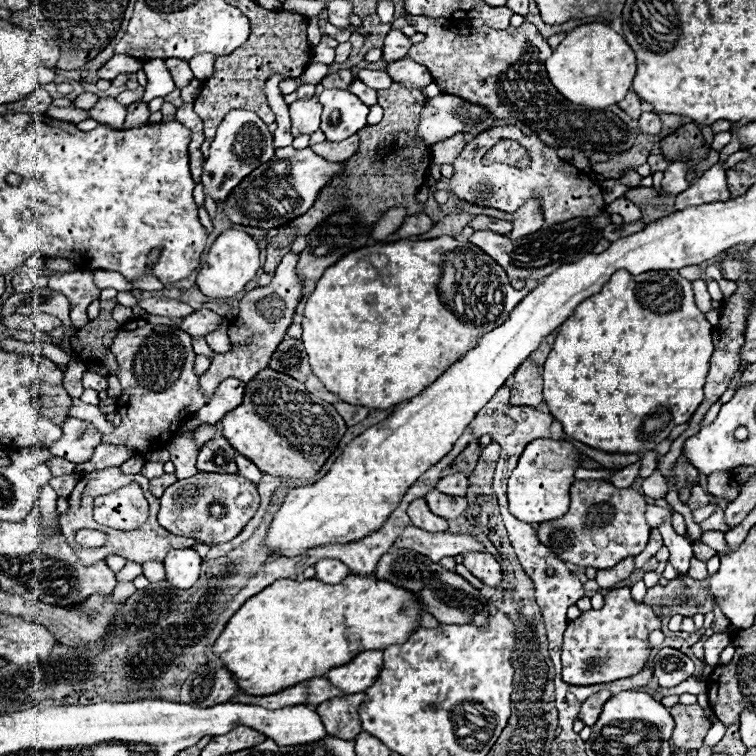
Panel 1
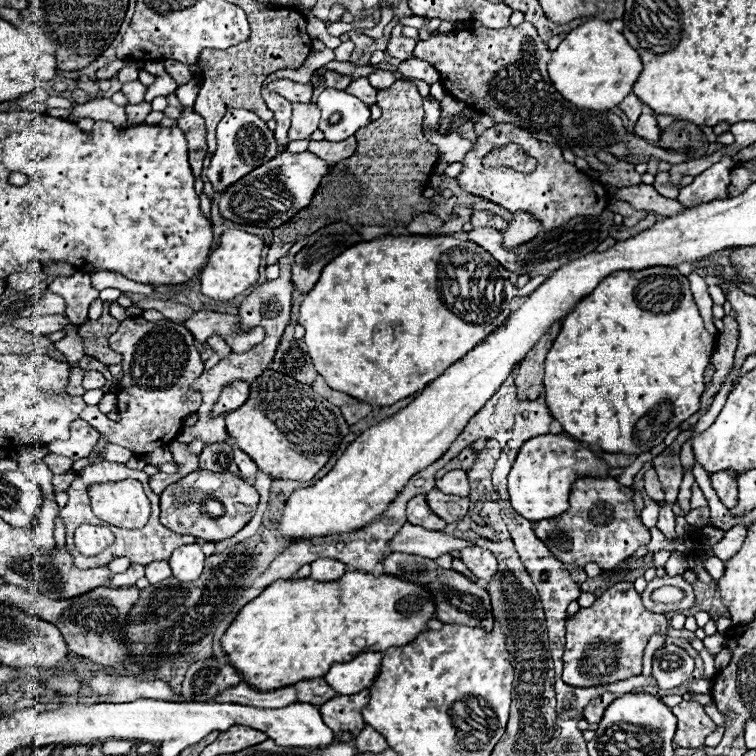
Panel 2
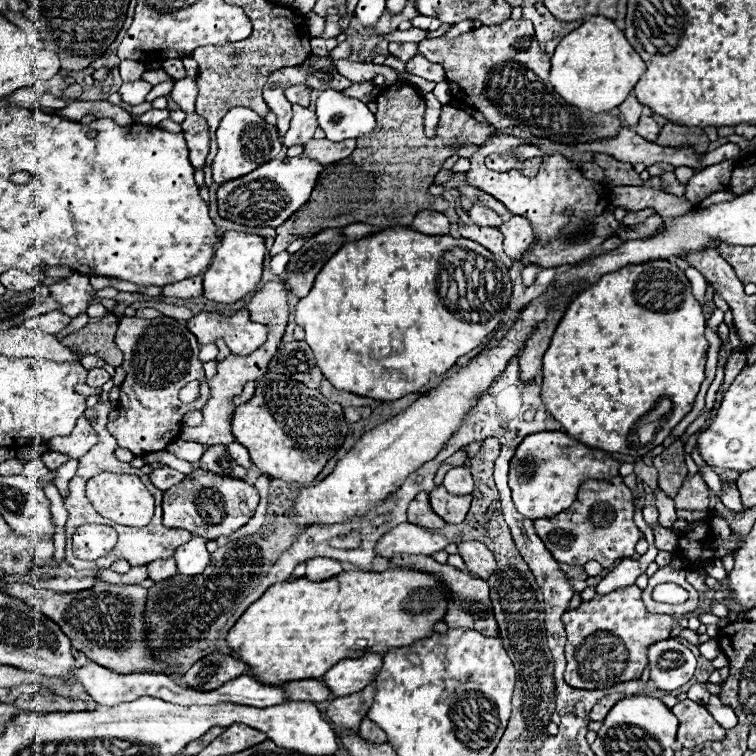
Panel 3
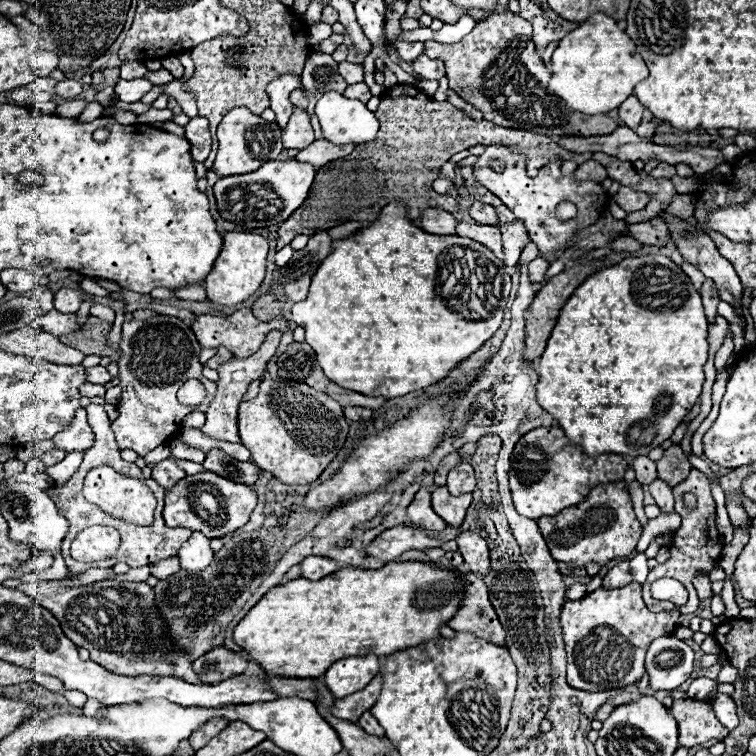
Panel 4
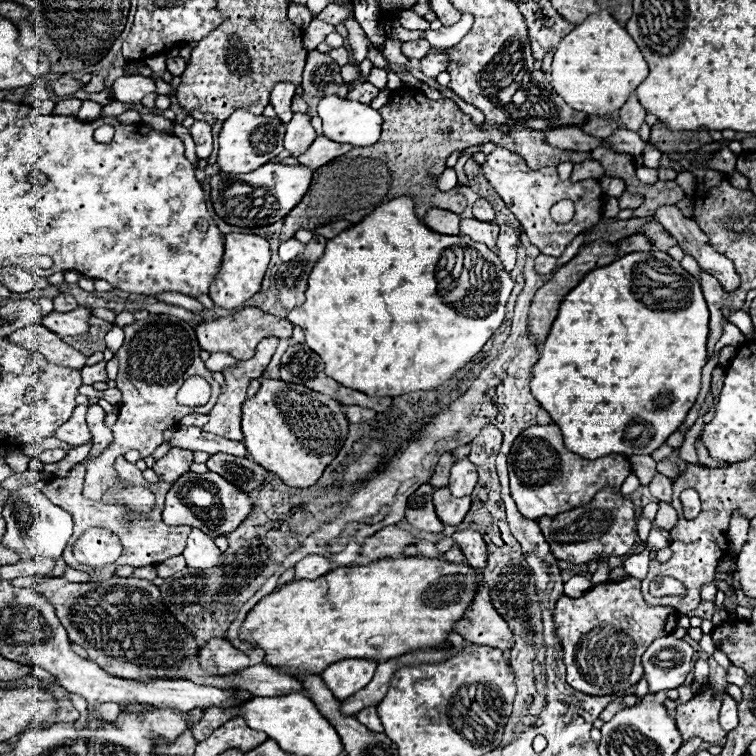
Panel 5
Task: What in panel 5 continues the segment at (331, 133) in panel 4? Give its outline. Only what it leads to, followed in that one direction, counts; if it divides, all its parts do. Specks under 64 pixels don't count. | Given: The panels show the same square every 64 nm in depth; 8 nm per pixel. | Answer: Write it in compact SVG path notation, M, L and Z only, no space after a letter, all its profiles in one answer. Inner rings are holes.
M336 94L324 96L318 104L324 136L352 146L372 146L380 138L382 120L368 104L338 98Z

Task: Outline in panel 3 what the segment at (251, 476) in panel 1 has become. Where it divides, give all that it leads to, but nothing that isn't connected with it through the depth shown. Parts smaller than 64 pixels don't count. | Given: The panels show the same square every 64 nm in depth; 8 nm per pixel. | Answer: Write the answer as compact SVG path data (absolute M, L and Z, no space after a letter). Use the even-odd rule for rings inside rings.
M238 442L228 444L228 452L230 452L230 456L232 456L232 458L242 466L242 468L246 468L246 470L252 468L252 462L250 462L250 456L248 456L246 448L242 448Z

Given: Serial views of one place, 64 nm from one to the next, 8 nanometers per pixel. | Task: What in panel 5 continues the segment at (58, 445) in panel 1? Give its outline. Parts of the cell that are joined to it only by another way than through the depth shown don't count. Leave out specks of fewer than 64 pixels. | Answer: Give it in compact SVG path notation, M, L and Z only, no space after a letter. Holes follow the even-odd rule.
M88 404L76 406L72 418L66 424L62 424L62 428L58 428L58 432L54 436L60 442L66 442L70 446L82 446L92 440L92 434L86 426L86 408L88 408Z

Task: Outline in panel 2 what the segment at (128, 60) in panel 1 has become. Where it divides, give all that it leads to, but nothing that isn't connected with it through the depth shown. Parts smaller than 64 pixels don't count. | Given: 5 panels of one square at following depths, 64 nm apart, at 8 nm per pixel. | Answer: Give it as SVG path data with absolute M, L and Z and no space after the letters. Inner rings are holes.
M116 58L114 62L110 62L108 66L104 66L104 68L100 68L98 72L96 72L96 78L98 80L110 80L110 78L114 78L120 70L122 70L122 66L126 64L128 60L122 60L122 58Z

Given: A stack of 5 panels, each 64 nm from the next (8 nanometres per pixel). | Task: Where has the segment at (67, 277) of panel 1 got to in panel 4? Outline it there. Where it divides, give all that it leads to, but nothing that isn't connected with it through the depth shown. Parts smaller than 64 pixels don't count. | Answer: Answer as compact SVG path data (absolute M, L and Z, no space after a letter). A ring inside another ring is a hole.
M60 288L54 292L54 308L62 314L74 314L78 312L80 304L84 302L82 290L72 290L72 288Z

